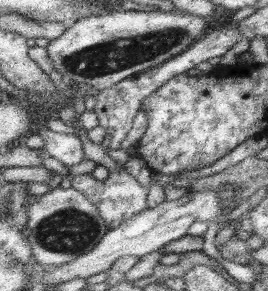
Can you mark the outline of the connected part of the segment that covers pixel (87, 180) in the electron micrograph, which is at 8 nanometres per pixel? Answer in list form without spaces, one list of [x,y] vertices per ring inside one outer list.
[[[88,126],[82,128],[77,137],[82,141],[83,153],[88,160],[94,160],[97,165],[106,167],[110,172],[110,175],[105,180],[96,180],[92,174],[76,174],[70,178],[72,188],[79,190],[96,205],[97,211],[104,219],[106,226],[109,229],[116,228],[126,222],[129,218],[135,216],[135,214],[142,213],[143,210],[148,209],[148,202],[146,196],[149,192],[149,187],[145,187],[136,177],[128,174],[125,167],[121,167],[110,155],[108,155],[107,142],[96,144],[88,138],[87,135]]]

